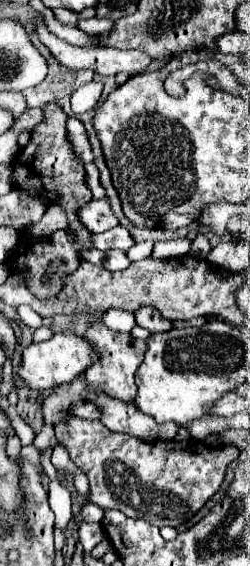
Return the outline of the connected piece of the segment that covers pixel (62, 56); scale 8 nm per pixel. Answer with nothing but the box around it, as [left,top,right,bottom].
[34,19,152,75]

